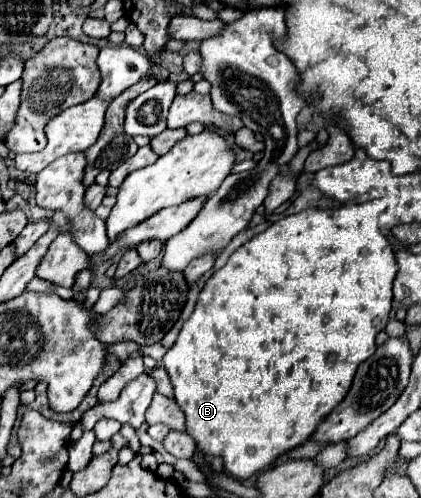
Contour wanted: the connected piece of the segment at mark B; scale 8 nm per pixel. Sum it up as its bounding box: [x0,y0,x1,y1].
[163,200,397,480]

